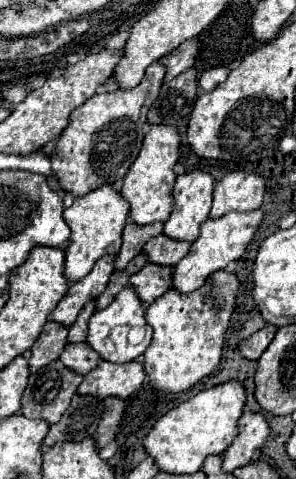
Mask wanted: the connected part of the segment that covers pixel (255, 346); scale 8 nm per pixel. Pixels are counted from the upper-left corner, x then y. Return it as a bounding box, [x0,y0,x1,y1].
[239,324,277,360]

